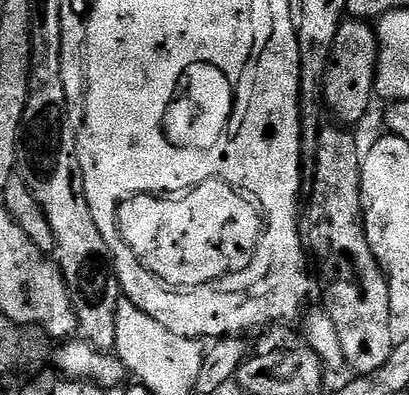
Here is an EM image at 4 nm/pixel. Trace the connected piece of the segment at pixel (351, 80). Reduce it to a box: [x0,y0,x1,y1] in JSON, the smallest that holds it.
[323,18,378,125]

